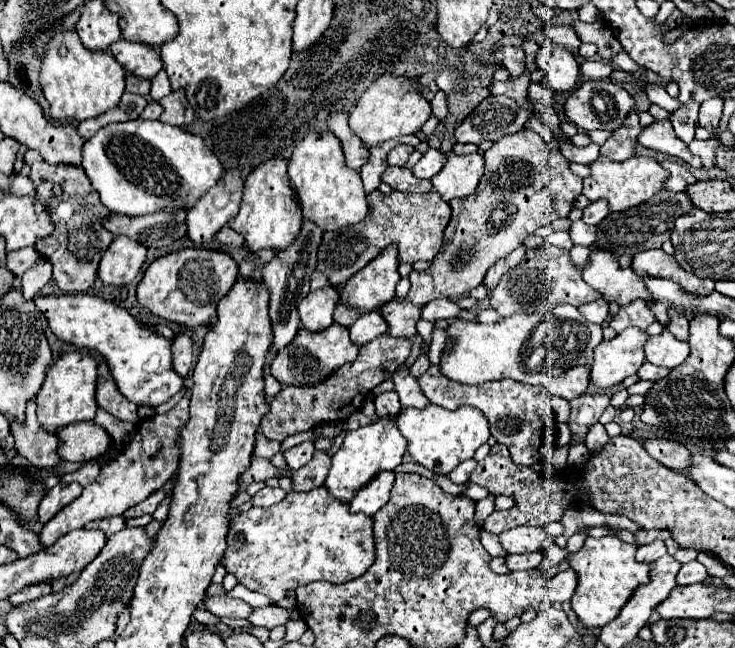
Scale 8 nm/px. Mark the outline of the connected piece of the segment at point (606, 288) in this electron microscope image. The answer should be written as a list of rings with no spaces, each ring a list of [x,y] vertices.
[[[593,250],[591,260],[583,270],[583,280],[593,290],[601,292],[603,300],[609,304],[615,302],[625,306],[635,298],[649,298],[649,292],[645,292],[639,276],[631,268],[621,270],[617,258],[605,250]]]

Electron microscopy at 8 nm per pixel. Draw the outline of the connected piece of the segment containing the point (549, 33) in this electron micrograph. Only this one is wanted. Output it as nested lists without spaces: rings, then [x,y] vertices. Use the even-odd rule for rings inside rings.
[[[551,24],[545,28],[545,38],[553,40],[555,44],[561,44],[567,50],[577,50],[581,46],[581,40],[567,24]]]

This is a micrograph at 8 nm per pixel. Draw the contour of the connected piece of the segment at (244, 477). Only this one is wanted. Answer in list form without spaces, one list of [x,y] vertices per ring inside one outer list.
[[[253,458],[251,464],[249,464],[249,468],[247,468],[247,470],[241,474],[241,478],[239,478],[237,494],[245,492],[247,486],[249,486],[251,482],[255,482],[255,480],[283,478],[283,476],[289,476],[289,478],[291,478],[291,474],[293,474],[291,468],[283,468],[283,470],[279,470],[279,468],[275,468],[275,466],[273,466],[269,460],[265,460],[265,458]]]

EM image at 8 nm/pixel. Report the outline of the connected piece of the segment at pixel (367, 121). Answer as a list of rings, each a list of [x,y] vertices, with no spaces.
[[[385,74],[359,98],[355,110],[349,114],[351,130],[363,140],[365,148],[375,148],[379,142],[393,140],[405,134],[415,134],[431,116],[429,102],[413,90],[413,80]]]

